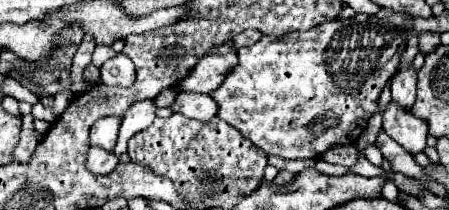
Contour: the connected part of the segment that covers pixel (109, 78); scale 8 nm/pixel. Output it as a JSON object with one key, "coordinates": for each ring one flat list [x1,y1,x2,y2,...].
{"coordinates":[[119,52,115,58,107,60,101,66,101,82,107,86,129,86,135,80,135,66,133,62]]}

